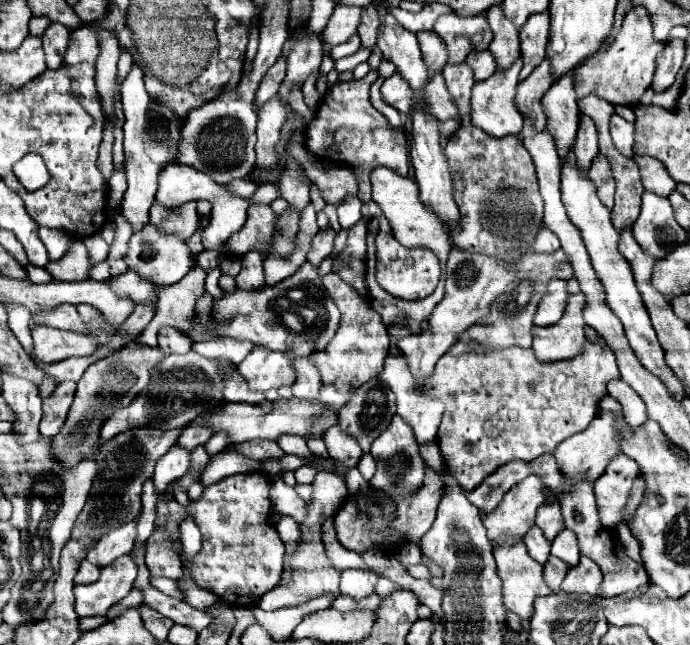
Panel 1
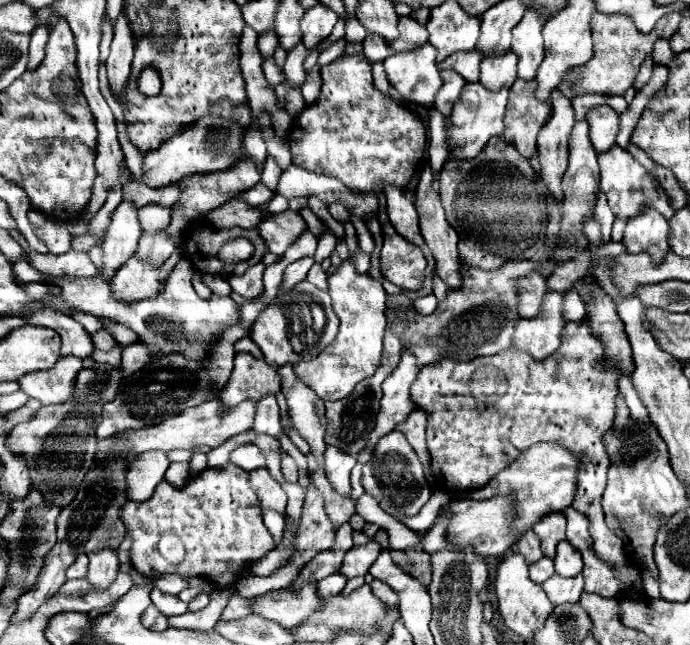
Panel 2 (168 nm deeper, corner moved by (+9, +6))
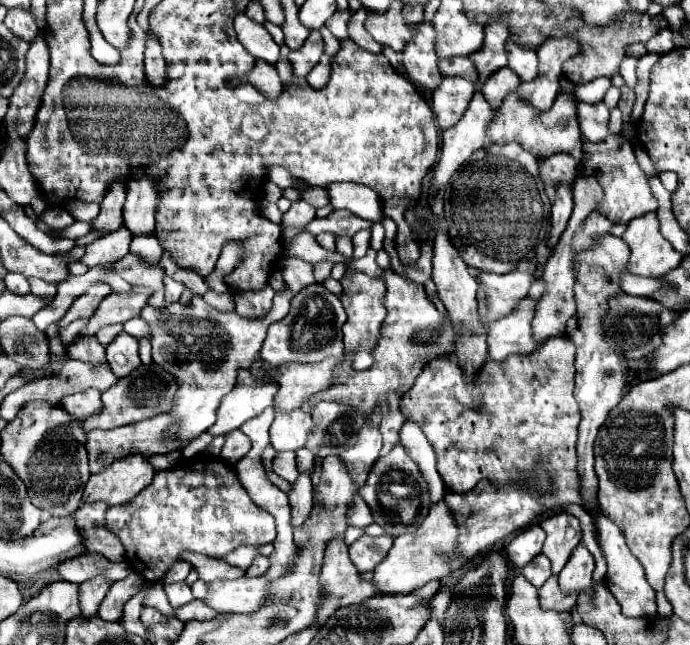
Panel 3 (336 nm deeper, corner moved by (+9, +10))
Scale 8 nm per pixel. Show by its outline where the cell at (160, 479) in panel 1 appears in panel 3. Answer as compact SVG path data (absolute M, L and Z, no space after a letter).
M125 456L101 472L91 474L85 486L85 500L103 500L109 506L131 502L143 488L151 484L155 468L145 456Z

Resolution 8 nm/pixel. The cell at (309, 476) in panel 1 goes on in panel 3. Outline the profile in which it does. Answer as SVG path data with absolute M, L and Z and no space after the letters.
M277 452L273 458L273 472L293 484L299 476L297 464L295 464L295 452Z

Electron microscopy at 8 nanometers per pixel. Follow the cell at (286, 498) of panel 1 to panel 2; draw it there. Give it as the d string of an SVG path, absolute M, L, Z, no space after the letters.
M255 468L249 474L251 474L251 488L255 488L261 508L283 512L283 508L287 506L287 494L267 472L267 468Z

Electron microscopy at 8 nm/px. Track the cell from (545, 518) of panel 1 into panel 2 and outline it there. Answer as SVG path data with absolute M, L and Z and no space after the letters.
M549 514L543 520L539 520L539 524L533 526L537 536L541 538L541 550L547 558L555 558L557 544L567 538L565 524L567 524L567 518L563 514Z

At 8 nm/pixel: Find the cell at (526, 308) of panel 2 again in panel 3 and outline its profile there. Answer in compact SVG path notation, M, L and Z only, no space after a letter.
M513 270L507 274L477 272L477 278L487 288L491 320L501 320L503 316L515 312L519 302L527 298L529 286L535 282L535 276L527 270Z

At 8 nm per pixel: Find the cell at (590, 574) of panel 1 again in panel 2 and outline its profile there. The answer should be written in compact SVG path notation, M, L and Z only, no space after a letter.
M551 576L547 582L541 584L543 590L547 592L547 598L557 606L557 604L567 604L567 602L577 602L581 592L583 592L583 576L575 578L563 578L563 576Z

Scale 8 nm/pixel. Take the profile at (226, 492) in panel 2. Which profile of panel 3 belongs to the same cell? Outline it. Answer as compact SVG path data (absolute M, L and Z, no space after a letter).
M209 458L185 464L185 468L157 472L153 482L143 492L139 492L139 496L135 496L131 502L121 506L111 506L107 510L105 520L111 532L119 536L129 566L137 572L137 562L139 562L141 572L147 572L145 578L147 582L161 580L169 572L169 568L179 560L181 552L197 552L213 558L223 558L225 554L239 548L241 544L263 546L275 540L275 518L267 510L259 508L247 496L245 488L241 486L231 466Z

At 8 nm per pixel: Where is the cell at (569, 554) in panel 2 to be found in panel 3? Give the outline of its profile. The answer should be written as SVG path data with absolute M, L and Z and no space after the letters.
M577 546L567 560L565 568L559 572L559 584L561 590L567 594L581 594L591 592L593 586L593 556L587 552L585 546Z

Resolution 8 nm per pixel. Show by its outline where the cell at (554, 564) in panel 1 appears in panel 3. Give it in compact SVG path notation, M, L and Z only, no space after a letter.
M539 554L535 556L535 560L531 560L531 564L527 564L523 570L523 576L535 586L535 588L541 588L545 584L545 580L551 576L551 564L547 560L547 556Z

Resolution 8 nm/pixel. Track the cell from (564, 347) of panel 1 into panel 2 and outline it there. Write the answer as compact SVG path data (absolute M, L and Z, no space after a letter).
M547 292L543 296L543 308L535 318L519 318L515 322L513 348L519 348L533 356L535 360L543 360L551 356L561 344L561 332L565 320L561 316L563 294Z

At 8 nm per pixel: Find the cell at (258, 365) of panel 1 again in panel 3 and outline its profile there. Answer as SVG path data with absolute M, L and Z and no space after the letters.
M239 370L235 388L223 396L221 406L217 410L217 420L207 432L211 436L219 436L237 430L243 420L249 420L251 416L263 412L263 408L273 406L277 390L279 386L275 382L253 378L251 370Z

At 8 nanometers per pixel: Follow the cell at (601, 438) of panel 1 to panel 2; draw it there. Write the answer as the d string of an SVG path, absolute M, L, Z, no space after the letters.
M539 442L527 448L527 452L521 452L519 458L513 464L509 464L505 470L501 470L497 476L493 476L487 482L487 486L469 492L463 498L487 500L491 496L513 494L517 508L517 528L519 532L527 532L527 528L533 528L543 516L549 516L551 512L563 512L563 508L571 506L577 488L579 468L581 468L581 460L561 444Z

